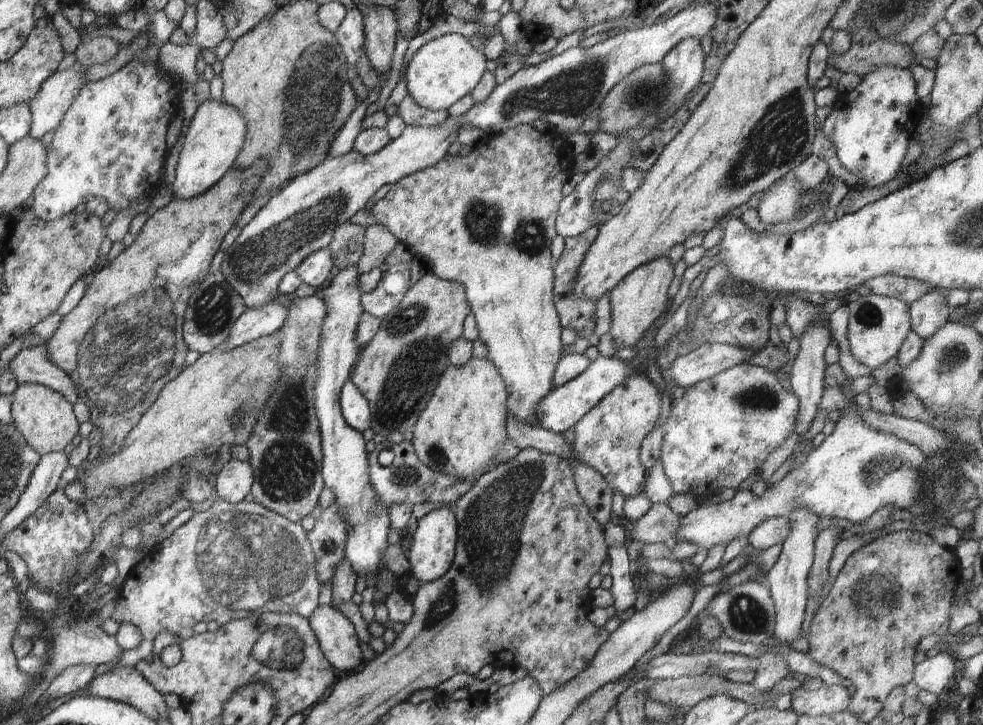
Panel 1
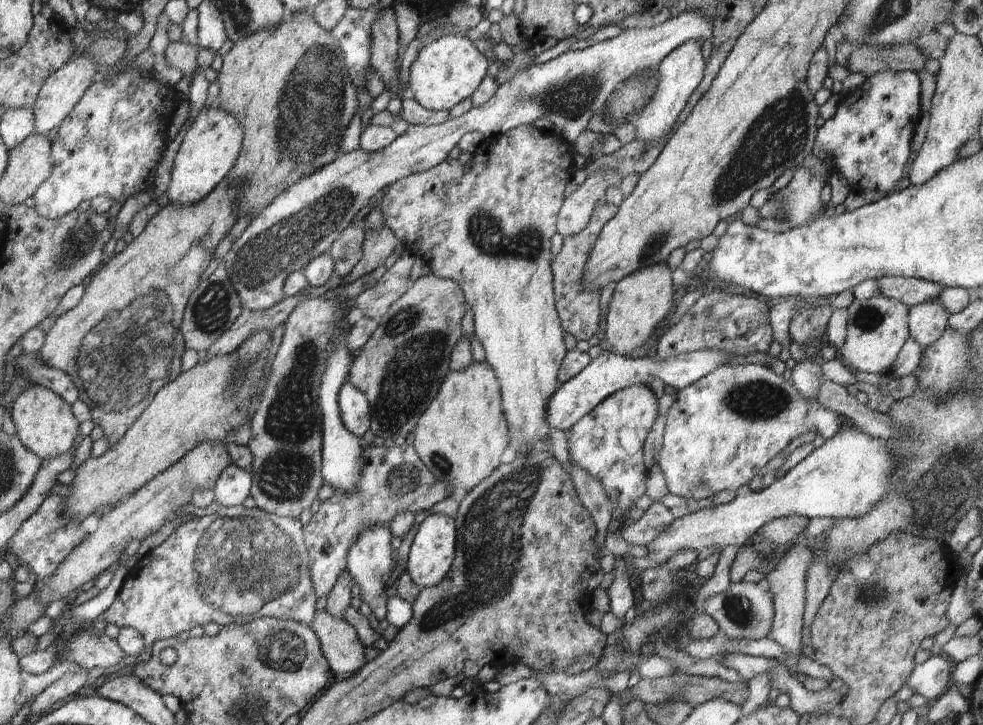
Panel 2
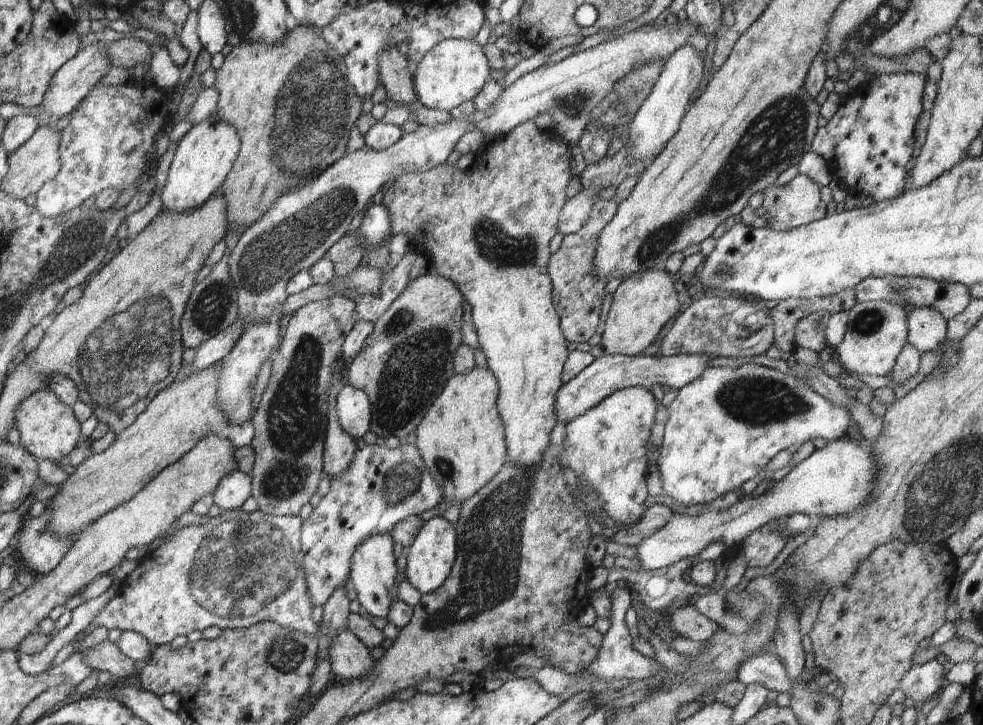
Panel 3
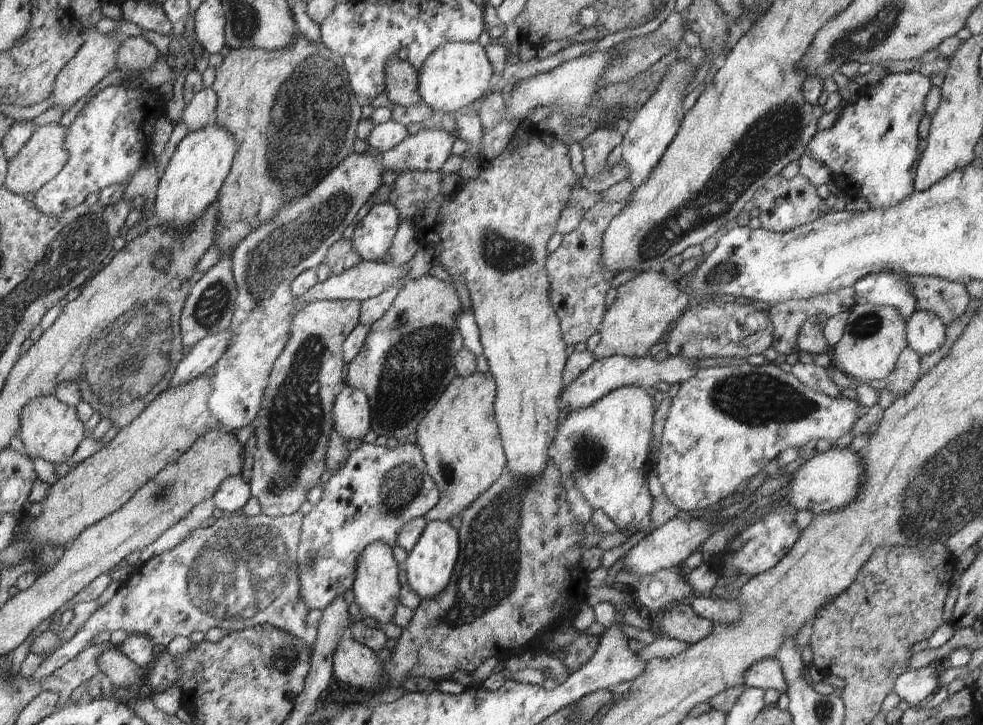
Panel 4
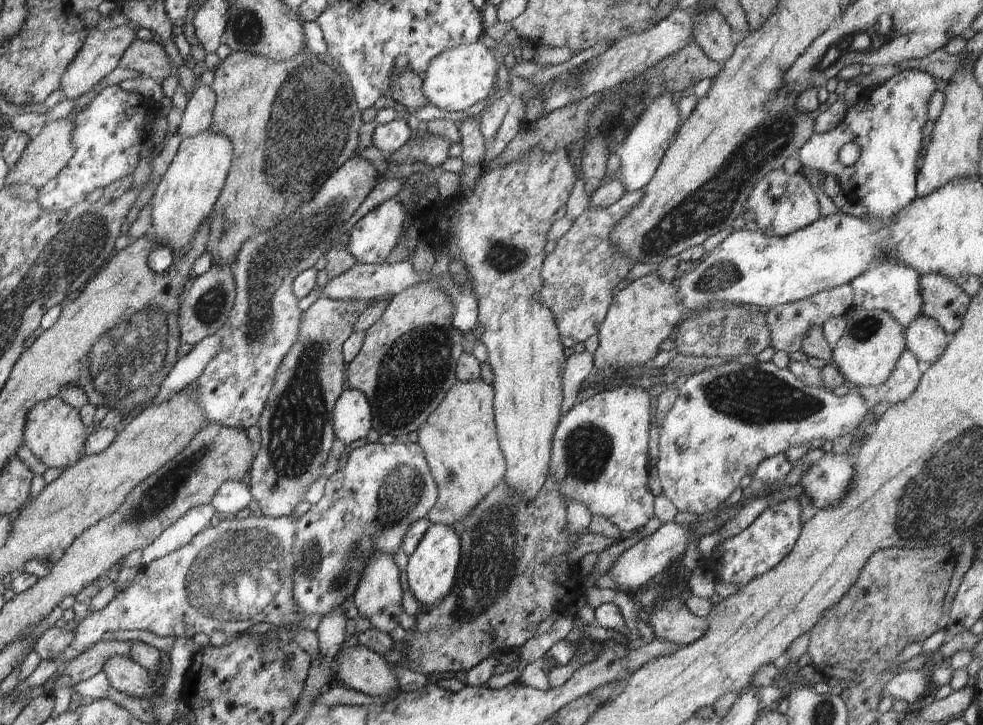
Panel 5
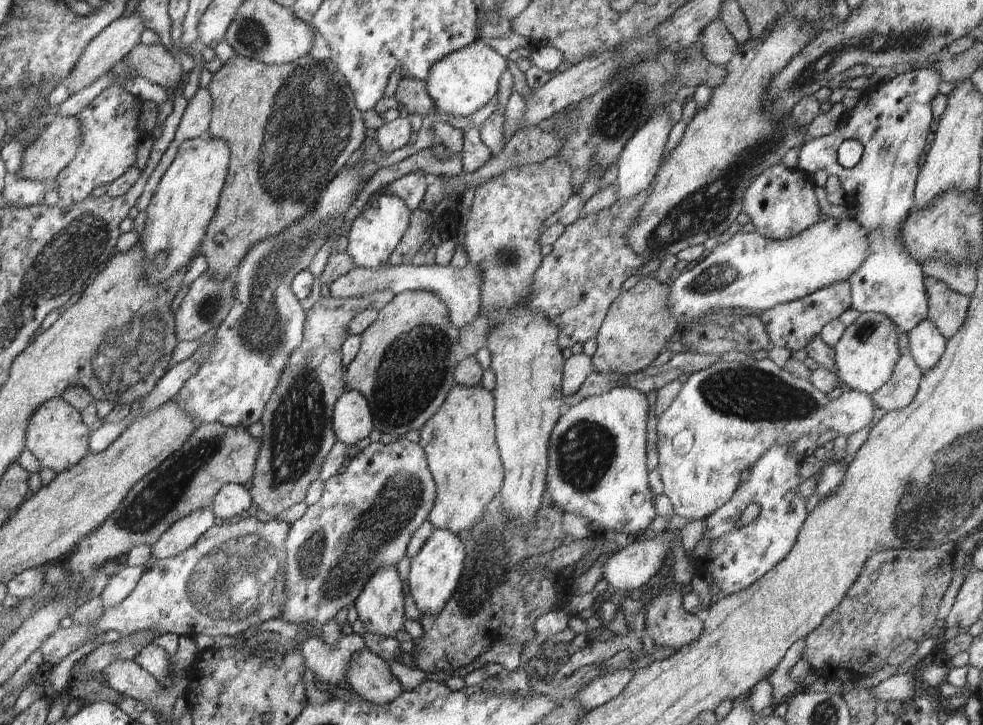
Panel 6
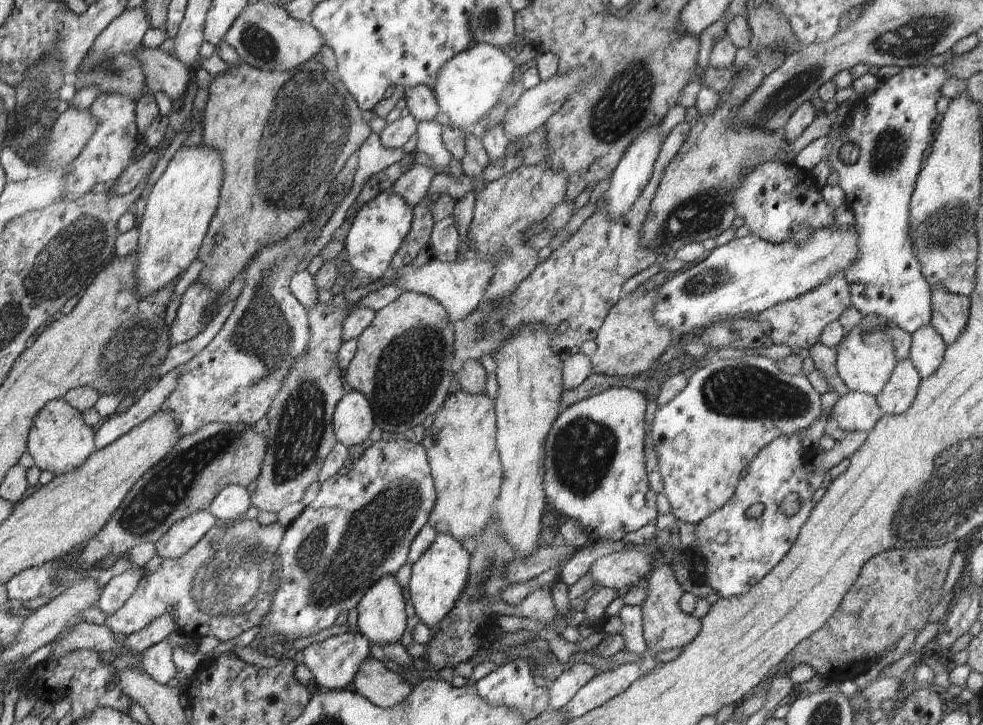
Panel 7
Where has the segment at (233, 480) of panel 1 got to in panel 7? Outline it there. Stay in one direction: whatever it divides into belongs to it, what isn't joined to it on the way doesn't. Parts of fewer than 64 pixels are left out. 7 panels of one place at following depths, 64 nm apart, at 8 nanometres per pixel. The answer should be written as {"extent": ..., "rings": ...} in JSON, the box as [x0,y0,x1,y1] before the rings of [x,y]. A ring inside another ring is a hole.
{"extent":[208,485,251,523],"rings":[[[230,485],[218,492],[208,510],[214,518],[230,523],[239,520],[251,504],[250,495],[244,487]]]}

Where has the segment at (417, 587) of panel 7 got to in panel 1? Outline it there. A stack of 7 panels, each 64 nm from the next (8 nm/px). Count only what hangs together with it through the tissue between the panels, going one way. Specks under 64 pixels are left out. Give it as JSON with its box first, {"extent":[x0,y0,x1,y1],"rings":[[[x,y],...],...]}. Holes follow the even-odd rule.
{"extent":[407,506,458,584],"rings":[[[443,506],[424,515],[417,522],[417,528],[412,537],[412,548],[407,555],[410,563],[409,575],[419,580],[421,584],[442,578],[452,566],[457,540],[458,526],[454,509]]]}

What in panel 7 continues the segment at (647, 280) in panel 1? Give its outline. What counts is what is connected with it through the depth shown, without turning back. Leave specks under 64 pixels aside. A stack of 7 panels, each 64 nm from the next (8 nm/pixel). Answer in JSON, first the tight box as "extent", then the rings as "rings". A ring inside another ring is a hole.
{"extent":[590,286,676,378],"rings":[[[638,286],[630,294],[623,294],[622,298],[610,308],[595,338],[597,349],[590,357],[592,373],[603,373],[604,376],[624,376],[624,378],[638,377],[655,367],[658,358],[676,341],[672,332],[656,324],[652,316],[656,289]]]}

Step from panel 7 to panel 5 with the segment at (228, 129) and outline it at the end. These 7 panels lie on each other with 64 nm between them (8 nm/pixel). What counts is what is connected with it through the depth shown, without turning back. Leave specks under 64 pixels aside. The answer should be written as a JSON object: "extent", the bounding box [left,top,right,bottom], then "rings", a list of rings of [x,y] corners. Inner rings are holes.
{"extent":[206,48,363,265],"rings":[[[304,48],[288,60],[268,60],[260,54],[232,51],[223,61],[209,86],[217,100],[211,128],[232,142],[233,153],[224,188],[211,212],[206,251],[212,254],[214,264],[232,265],[248,238],[282,222],[354,155],[363,121],[348,75],[340,62],[328,54],[312,54]]]}

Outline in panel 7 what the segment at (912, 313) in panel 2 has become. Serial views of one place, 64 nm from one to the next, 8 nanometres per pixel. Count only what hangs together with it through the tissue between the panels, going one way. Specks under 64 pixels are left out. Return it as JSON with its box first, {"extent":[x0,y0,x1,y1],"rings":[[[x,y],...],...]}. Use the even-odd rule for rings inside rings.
{"extent":[910,324,946,378],"rings":[[[931,324],[911,334],[910,360],[921,378],[928,378],[936,372],[936,368],[942,364],[946,347],[943,338]]]}

